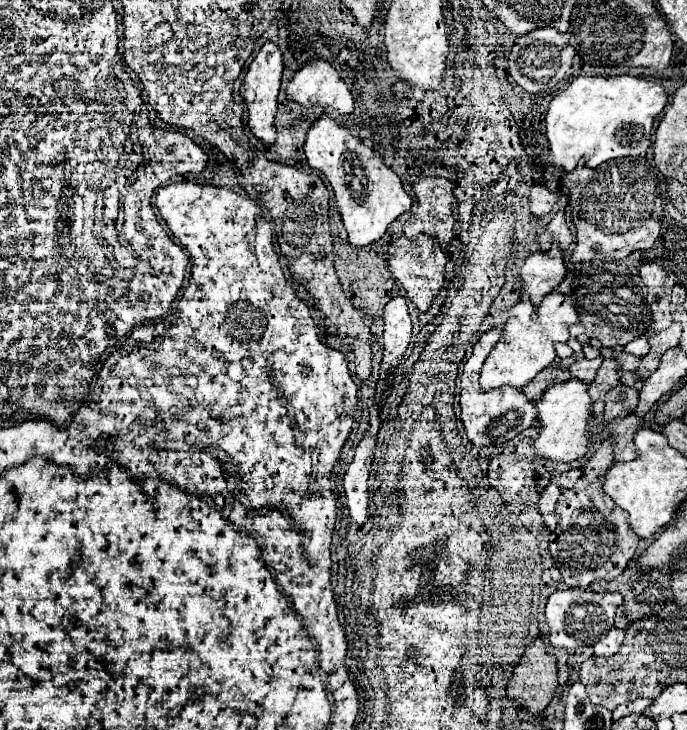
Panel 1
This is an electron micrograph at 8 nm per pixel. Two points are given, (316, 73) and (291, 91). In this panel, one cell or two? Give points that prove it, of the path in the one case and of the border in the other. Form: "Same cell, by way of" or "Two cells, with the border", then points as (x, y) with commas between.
Same cell, by way of (304, 78)

